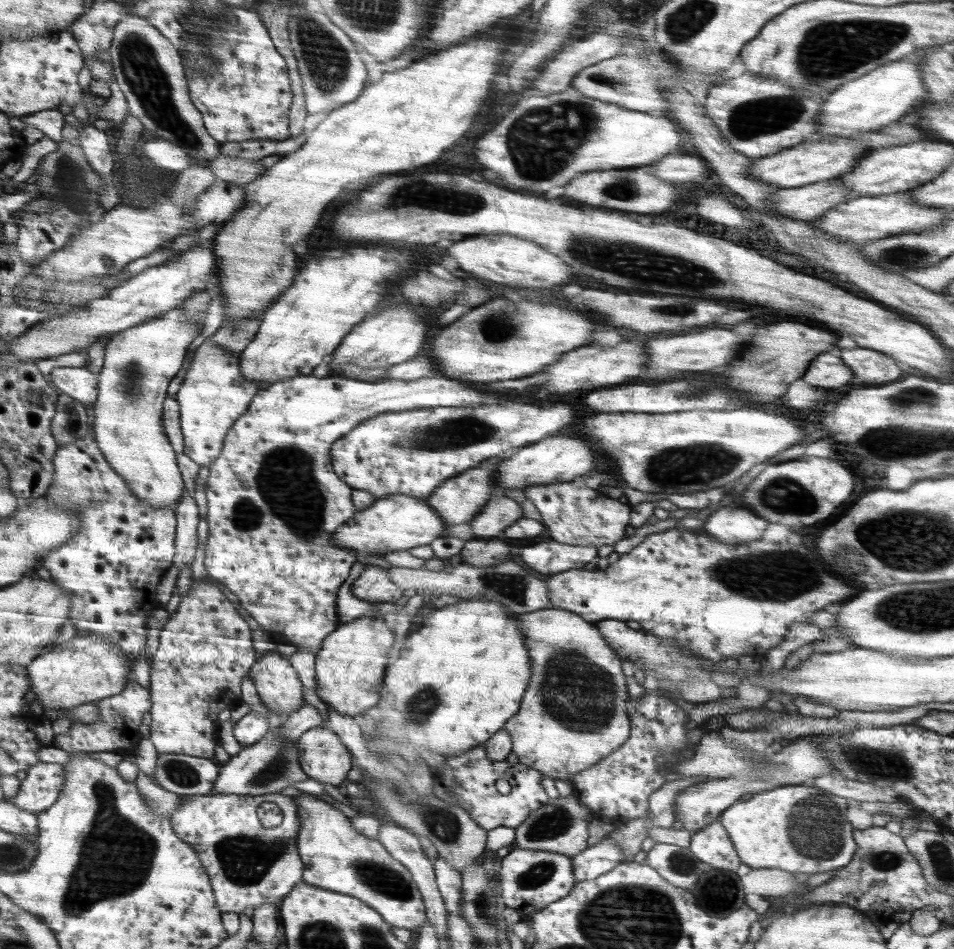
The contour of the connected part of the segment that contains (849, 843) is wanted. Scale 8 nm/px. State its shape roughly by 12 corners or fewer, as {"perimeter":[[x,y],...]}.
{"perimeter":[[800,784],[721,814],[741,862],[836,871],[848,800]]}

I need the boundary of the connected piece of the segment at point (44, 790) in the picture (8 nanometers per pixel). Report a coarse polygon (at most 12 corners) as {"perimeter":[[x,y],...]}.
{"perimeter":[[40,762],[14,804],[39,815],[66,785],[66,764]]}

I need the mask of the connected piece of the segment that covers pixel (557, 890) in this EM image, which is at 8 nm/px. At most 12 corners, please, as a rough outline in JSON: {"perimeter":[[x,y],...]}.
{"perimeter":[[512,848],[502,906],[526,919],[577,884],[573,856]]}

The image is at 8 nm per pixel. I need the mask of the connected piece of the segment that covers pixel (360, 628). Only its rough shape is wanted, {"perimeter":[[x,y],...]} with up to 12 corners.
{"perimeter":[[382,616],[342,623],[316,653],[315,693],[357,718],[380,700],[394,642]]}

